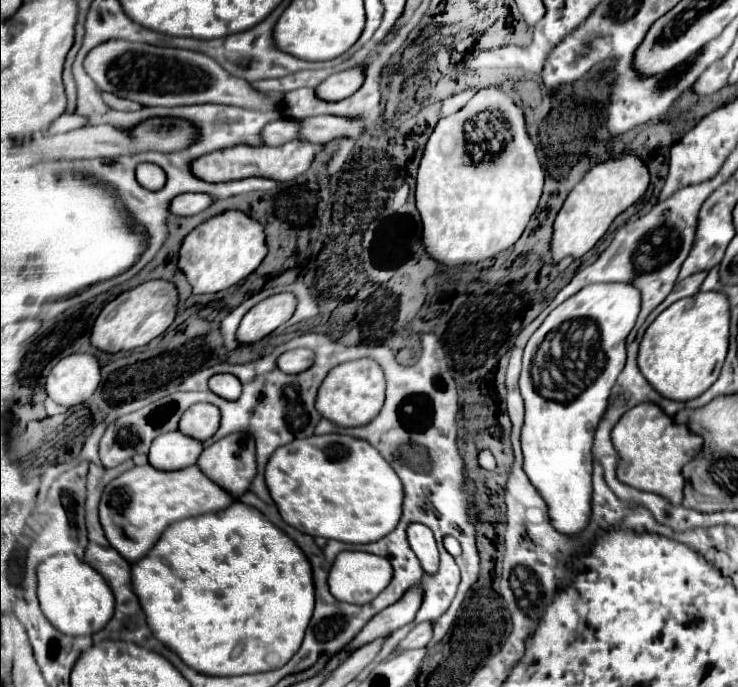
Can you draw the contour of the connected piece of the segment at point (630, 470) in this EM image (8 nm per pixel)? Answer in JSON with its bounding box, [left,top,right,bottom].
[613,402,703,506]

